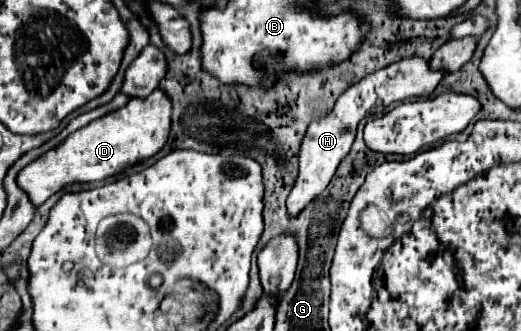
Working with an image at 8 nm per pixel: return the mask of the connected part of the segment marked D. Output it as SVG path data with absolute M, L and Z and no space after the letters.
M157 89L149 97L131 99L123 109L113 111L99 121L93 121L91 125L71 133L57 149L33 161L19 173L19 187L23 187L29 193L33 205L39 207L67 185L103 181L111 175L121 173L125 167L147 161L165 147L169 131L171 101L167 101L165 91Z

